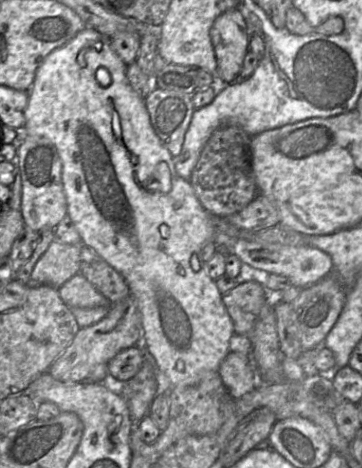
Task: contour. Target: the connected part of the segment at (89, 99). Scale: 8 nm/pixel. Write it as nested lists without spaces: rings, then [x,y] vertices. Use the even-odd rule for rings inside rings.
[[[85,27],[68,42],[54,49],[36,70],[34,81],[28,91],[28,103],[24,113],[25,125],[22,132],[25,135],[45,138],[52,142],[57,149],[62,161],[62,183],[67,201],[67,216],[73,221],[81,237],[81,243],[101,256],[124,278],[129,288],[129,294],[135,299],[141,313],[146,349],[157,362],[157,370],[160,377],[160,393],[167,393],[172,387],[193,385],[206,373],[217,371],[222,360],[230,352],[229,341],[232,335],[235,334],[232,320],[222,301],[223,294],[219,292],[215,281],[207,274],[206,262],[201,259],[200,251],[204,244],[214,242],[217,251],[238,257],[243,263],[243,273],[245,274],[261,277],[263,277],[263,274],[283,275],[289,279],[291,285],[299,289],[315,284],[326,277],[333,269],[333,262],[329,254],[309,245],[286,246],[280,244],[260,244],[217,233],[210,224],[209,214],[211,213],[199,202],[190,181],[183,179],[177,174],[174,157],[155,133],[145,105],[145,98],[142,98],[131,87],[126,76],[126,67],[127,64],[123,62],[110,46],[110,38],[91,27]],[[98,68],[105,68],[109,72],[111,76],[110,84],[102,85],[98,83],[95,76]]]

